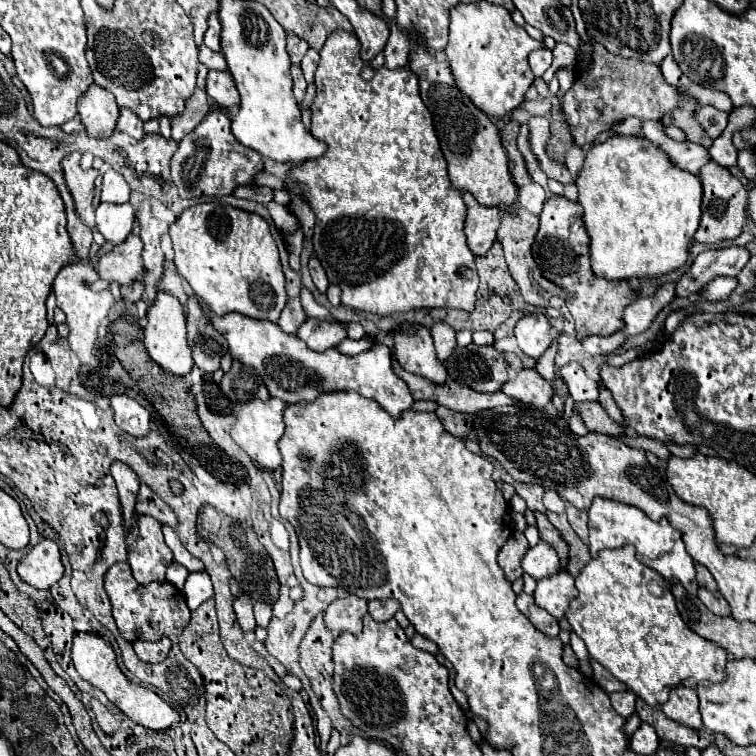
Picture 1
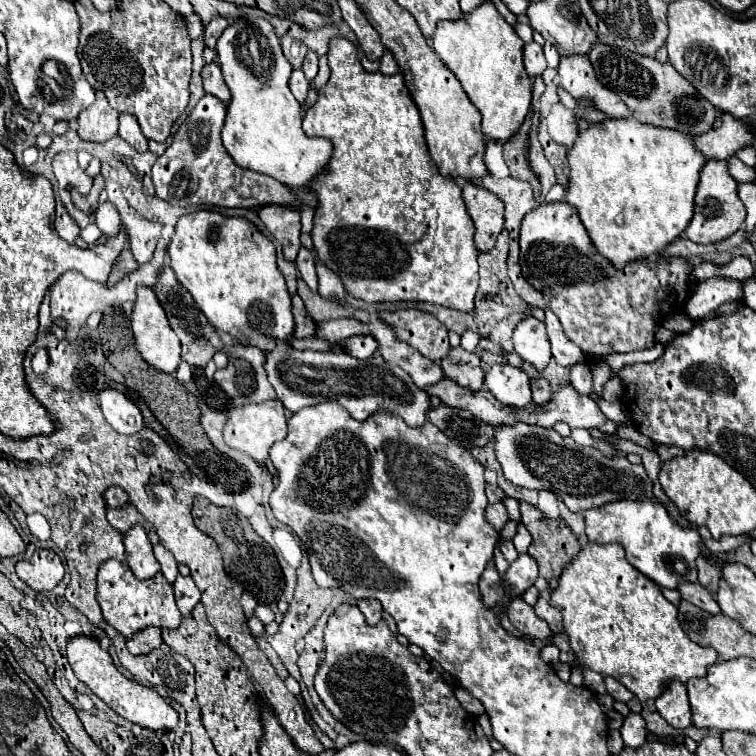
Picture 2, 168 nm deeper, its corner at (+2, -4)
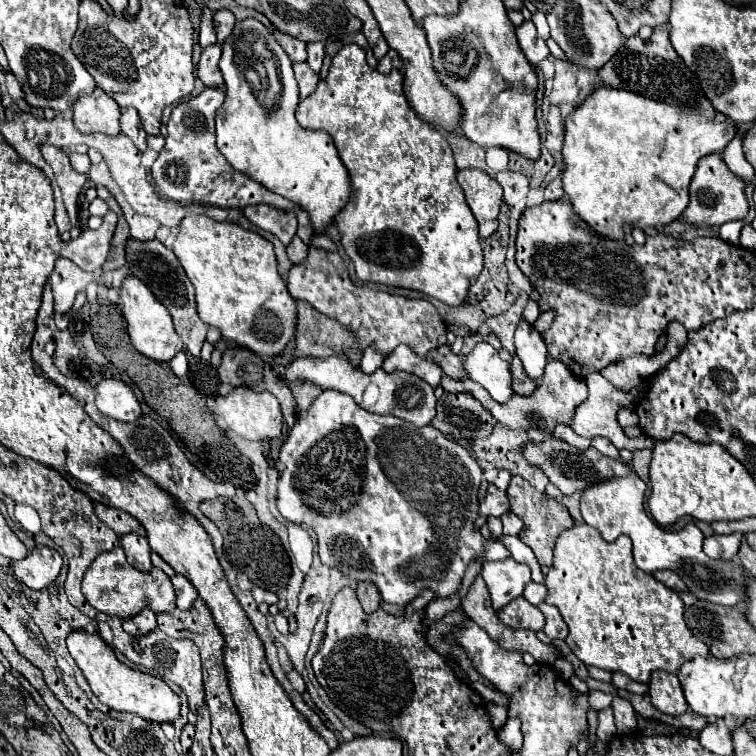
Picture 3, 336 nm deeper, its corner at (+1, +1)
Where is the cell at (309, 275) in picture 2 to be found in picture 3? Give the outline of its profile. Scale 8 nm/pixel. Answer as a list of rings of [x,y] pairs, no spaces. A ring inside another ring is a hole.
[[[294,237],[292,243],[286,247],[286,253],[288,253],[288,259],[298,265],[298,261],[306,259],[306,243],[300,239],[300,237]]]

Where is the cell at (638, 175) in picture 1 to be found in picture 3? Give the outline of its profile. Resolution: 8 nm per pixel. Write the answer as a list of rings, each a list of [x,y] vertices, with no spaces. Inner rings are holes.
[[[600,87],[564,121],[564,193],[578,217],[600,237],[618,241],[626,227],[646,231],[670,225],[688,207],[688,185],[694,177],[696,163],[704,155],[720,153],[730,143],[730,137],[734,137],[734,123],[730,119],[714,123],[690,113],[680,113],[666,103],[652,101],[626,89]]]

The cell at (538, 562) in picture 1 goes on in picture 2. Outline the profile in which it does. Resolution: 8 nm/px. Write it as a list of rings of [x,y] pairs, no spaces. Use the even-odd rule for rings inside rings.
[[[519,554],[519,558],[517,558],[517,560],[507,568],[507,572],[501,576],[501,586],[503,586],[505,594],[503,594],[503,598],[499,598],[499,602],[495,604],[495,612],[497,612],[499,622],[501,622],[501,626],[505,628],[507,634],[511,634],[511,636],[515,636],[515,638],[527,638],[527,640],[533,642],[535,646],[543,648],[543,646],[551,644],[549,638],[537,640],[537,638],[531,638],[531,636],[523,636],[517,628],[511,626],[511,622],[509,622],[509,618],[507,618],[507,614],[505,614],[509,602],[511,602],[513,598],[521,596],[527,588],[531,588],[531,586],[535,584],[537,576],[539,576],[539,570],[537,570],[537,564],[533,562],[533,558],[529,558],[529,554]]]

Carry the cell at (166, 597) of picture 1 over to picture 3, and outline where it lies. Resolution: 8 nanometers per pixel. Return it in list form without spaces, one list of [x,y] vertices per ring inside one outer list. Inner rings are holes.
[[[122,547],[106,551],[92,561],[82,579],[82,593],[94,609],[120,619],[136,617],[142,609],[152,609],[154,613],[166,613],[170,609],[176,609],[176,593],[170,577],[158,567],[152,567],[150,571],[134,569],[126,561]]]

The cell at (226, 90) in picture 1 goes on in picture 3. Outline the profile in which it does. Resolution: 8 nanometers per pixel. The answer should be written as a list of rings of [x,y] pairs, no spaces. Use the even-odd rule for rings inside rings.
[[[218,43],[202,49],[202,57],[200,57],[200,63],[198,63],[198,77],[202,79],[202,83],[206,87],[224,89],[224,85],[222,85],[222,73],[218,69],[220,53],[222,53],[222,47]]]

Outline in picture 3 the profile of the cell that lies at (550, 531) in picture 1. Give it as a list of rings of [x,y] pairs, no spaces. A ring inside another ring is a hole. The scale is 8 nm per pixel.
[[[512,477],[506,493],[510,497],[512,513],[516,513],[524,521],[524,529],[522,529],[522,533],[518,537],[534,551],[534,555],[536,555],[536,559],[538,559],[538,563],[542,567],[550,567],[552,561],[554,561],[554,541],[560,537],[562,531],[574,527],[574,521],[572,521],[568,509],[562,503],[558,503],[558,501],[554,501],[554,499],[538,493],[522,477]]]

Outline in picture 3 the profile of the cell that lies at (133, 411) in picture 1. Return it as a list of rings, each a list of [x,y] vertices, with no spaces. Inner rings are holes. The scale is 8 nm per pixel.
[[[102,379],[98,383],[96,407],[100,409],[100,413],[124,423],[136,421],[142,413],[132,389],[118,379]]]

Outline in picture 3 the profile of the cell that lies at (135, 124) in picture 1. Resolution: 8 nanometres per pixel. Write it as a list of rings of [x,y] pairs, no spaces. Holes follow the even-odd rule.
[[[122,109],[120,125],[122,125],[122,133],[128,135],[140,151],[146,151],[146,131],[142,129],[140,117],[134,109]]]

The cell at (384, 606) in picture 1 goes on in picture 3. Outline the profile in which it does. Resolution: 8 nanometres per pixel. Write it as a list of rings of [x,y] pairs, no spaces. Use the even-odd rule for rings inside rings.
[[[358,583],[358,601],[366,613],[374,613],[380,607],[380,593],[372,583]]]

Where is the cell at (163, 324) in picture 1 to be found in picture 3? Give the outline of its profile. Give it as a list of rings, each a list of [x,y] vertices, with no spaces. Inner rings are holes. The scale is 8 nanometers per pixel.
[[[134,275],[124,279],[124,285],[120,289],[120,299],[122,299],[122,313],[128,323],[128,335],[132,345],[148,359],[154,361],[170,361],[176,355],[176,345],[178,345],[178,335],[172,327],[172,317],[168,309],[152,295],[152,291]]]

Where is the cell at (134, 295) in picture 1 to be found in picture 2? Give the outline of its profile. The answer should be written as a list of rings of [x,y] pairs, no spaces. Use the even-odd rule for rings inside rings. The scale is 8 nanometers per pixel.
[[[125,242],[125,248],[123,248],[121,256],[117,258],[117,262],[113,264],[113,270],[111,270],[111,274],[109,274],[107,284],[113,286],[115,282],[119,282],[125,274],[133,272],[135,268],[137,268],[137,262],[135,262],[135,258],[133,258],[133,254],[131,254],[131,250],[129,250],[129,242]]]

